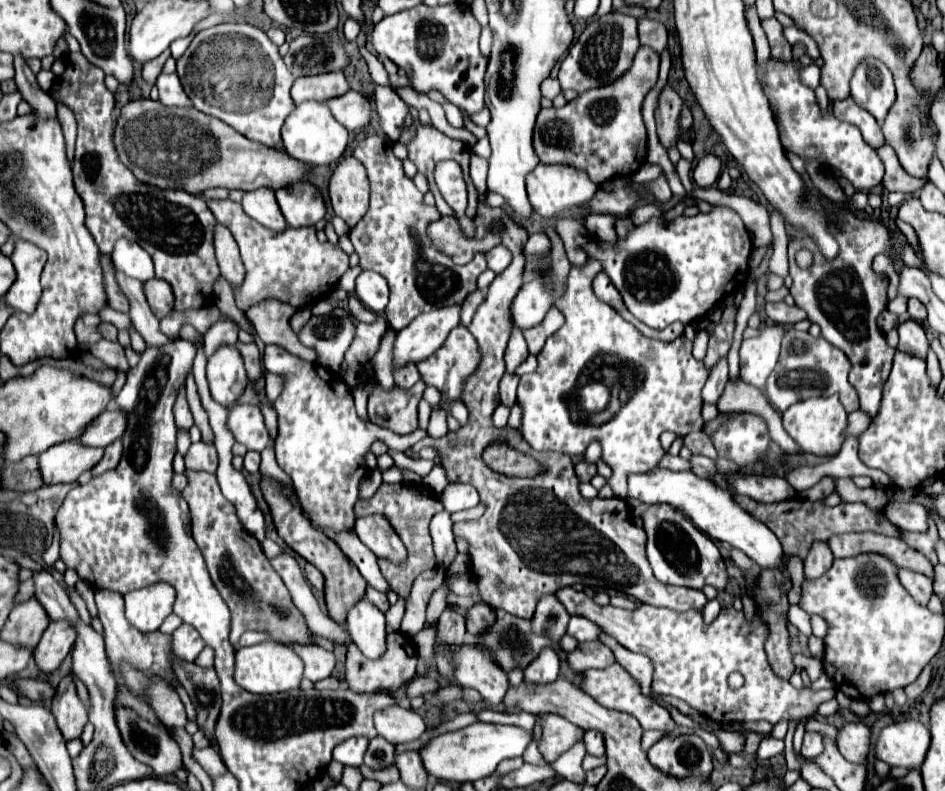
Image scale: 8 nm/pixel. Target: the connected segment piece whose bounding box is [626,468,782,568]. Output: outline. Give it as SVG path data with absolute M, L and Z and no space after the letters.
M654 468L654 472L648 472L648 474L632 474L630 480L628 479L626 498L634 498L644 504L668 504L680 510L684 516L692 520L692 524L698 530L708 534L712 540L728 542L730 546L740 548L760 568L764 566L772 568L772 564L780 564L782 560L780 542L776 540L776 536L770 532L768 526L760 524L758 520L752 520L752 516L748 516L748 512L744 512L742 508L736 508L732 494L714 486L708 480L694 476L692 472L672 472L666 468Z

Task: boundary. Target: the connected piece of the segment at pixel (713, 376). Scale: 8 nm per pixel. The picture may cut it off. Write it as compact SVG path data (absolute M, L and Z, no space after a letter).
M722 358L710 372L710 378L706 380L706 386L702 390L702 400L704 404L716 404L718 398L724 392L724 386L728 382L728 362Z

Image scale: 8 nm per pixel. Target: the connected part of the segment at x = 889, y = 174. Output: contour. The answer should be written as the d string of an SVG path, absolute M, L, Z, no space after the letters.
M888 144L880 146L876 152L878 152L882 164L886 166L886 174L884 174L882 184L884 184L884 188L888 192L904 192L904 194L910 194L910 192L916 192L916 190L922 188L924 180L908 176L904 172L904 168L900 166L898 158L896 158L896 152Z

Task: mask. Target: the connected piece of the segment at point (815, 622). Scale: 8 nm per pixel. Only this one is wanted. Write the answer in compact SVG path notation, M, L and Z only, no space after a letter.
M810 616L810 622L812 622L812 634L818 636L818 638L824 638L828 634L828 624L824 622L824 618L820 616Z

